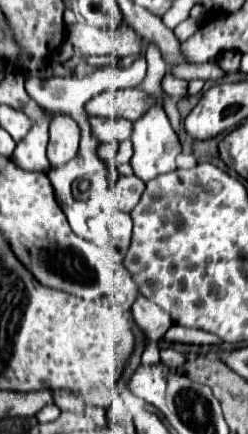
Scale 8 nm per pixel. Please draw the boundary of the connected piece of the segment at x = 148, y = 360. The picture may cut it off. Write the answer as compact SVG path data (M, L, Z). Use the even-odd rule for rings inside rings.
M157 345L145 347L141 355L141 365L157 365L157 363L159 363L159 347Z

